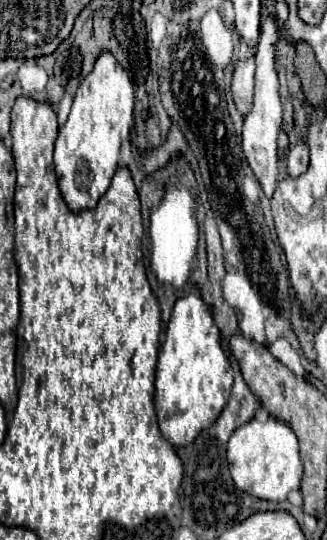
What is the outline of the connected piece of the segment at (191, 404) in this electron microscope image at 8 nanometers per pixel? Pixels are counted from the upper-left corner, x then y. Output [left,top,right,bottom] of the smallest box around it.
[154,285,232,447]

